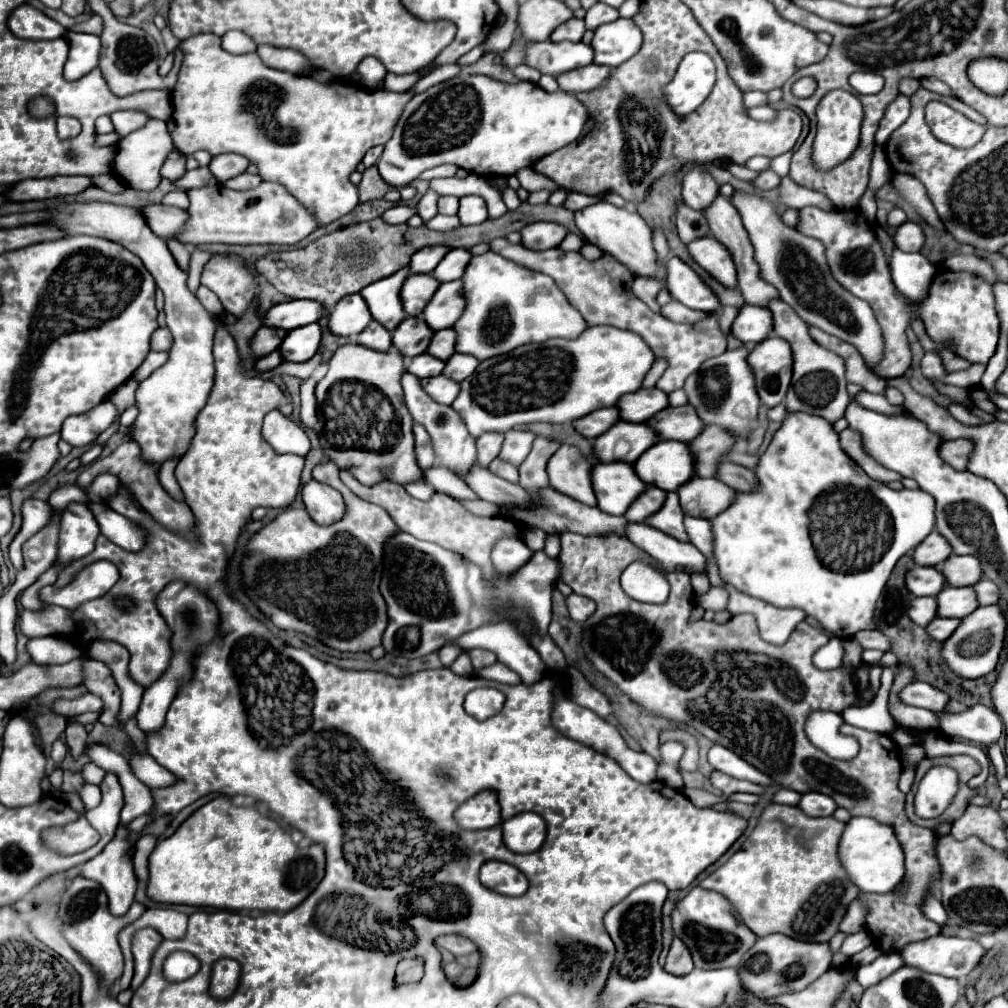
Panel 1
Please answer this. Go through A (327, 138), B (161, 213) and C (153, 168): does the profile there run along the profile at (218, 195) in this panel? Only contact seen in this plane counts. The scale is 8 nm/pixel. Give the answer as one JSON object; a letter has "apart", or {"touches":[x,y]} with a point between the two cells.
{"A":{"touches":[295,198]},"B":{"touches":[185,225]},"C":"apart"}

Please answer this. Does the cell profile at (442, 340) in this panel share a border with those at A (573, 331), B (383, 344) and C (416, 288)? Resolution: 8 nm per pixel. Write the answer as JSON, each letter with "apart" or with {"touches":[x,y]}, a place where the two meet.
{"A":{"touches":[455,338]},"B":"apart","C":"apart"}

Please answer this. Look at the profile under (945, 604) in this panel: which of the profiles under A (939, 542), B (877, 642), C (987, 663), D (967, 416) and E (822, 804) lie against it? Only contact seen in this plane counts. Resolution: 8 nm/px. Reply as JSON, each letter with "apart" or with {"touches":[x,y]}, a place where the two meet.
{"A":"apart","B":"apart","C":{"touches":[969,613]},"D":"apart","E":"apart"}

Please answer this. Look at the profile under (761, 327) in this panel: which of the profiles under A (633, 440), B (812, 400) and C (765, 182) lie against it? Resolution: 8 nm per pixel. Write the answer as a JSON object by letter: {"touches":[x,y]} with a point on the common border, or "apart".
{"A":"apart","B":{"touches":[772,320]},"C":"apart"}

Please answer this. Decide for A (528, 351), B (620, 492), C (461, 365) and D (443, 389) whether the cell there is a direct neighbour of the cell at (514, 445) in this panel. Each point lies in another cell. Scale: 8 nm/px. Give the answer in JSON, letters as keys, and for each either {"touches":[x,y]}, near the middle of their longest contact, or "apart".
{"A":{"touches":[511,429]},"B":"apart","C":"apart","D":"apart"}

